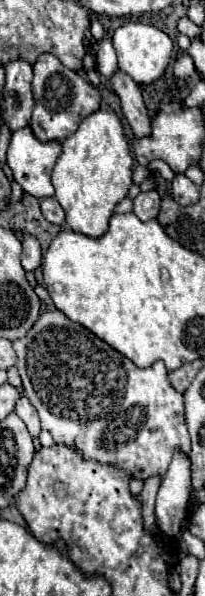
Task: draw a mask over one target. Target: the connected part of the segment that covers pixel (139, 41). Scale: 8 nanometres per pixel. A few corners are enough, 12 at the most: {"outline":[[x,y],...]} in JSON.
{"outline":[[125,23],[113,45],[119,69],[139,85],[173,61],[173,39],[153,25]]}

